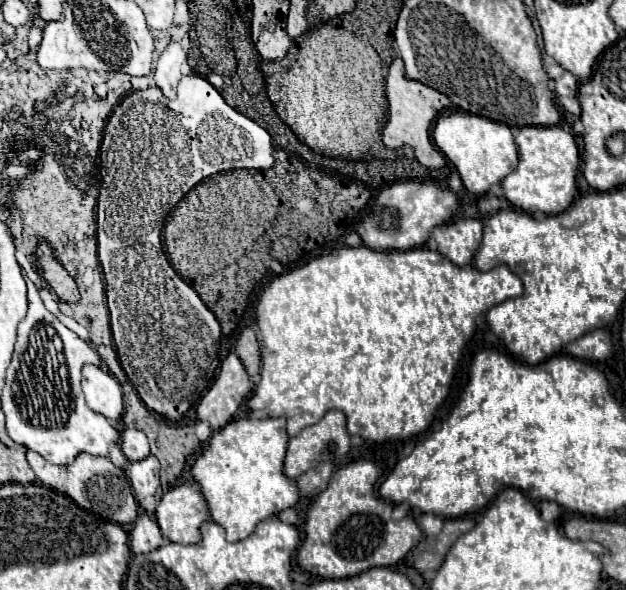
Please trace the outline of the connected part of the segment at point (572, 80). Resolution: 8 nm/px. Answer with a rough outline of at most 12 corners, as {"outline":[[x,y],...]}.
{"outline":[[564,72],[554,80],[556,96],[576,96],[578,78]]}

